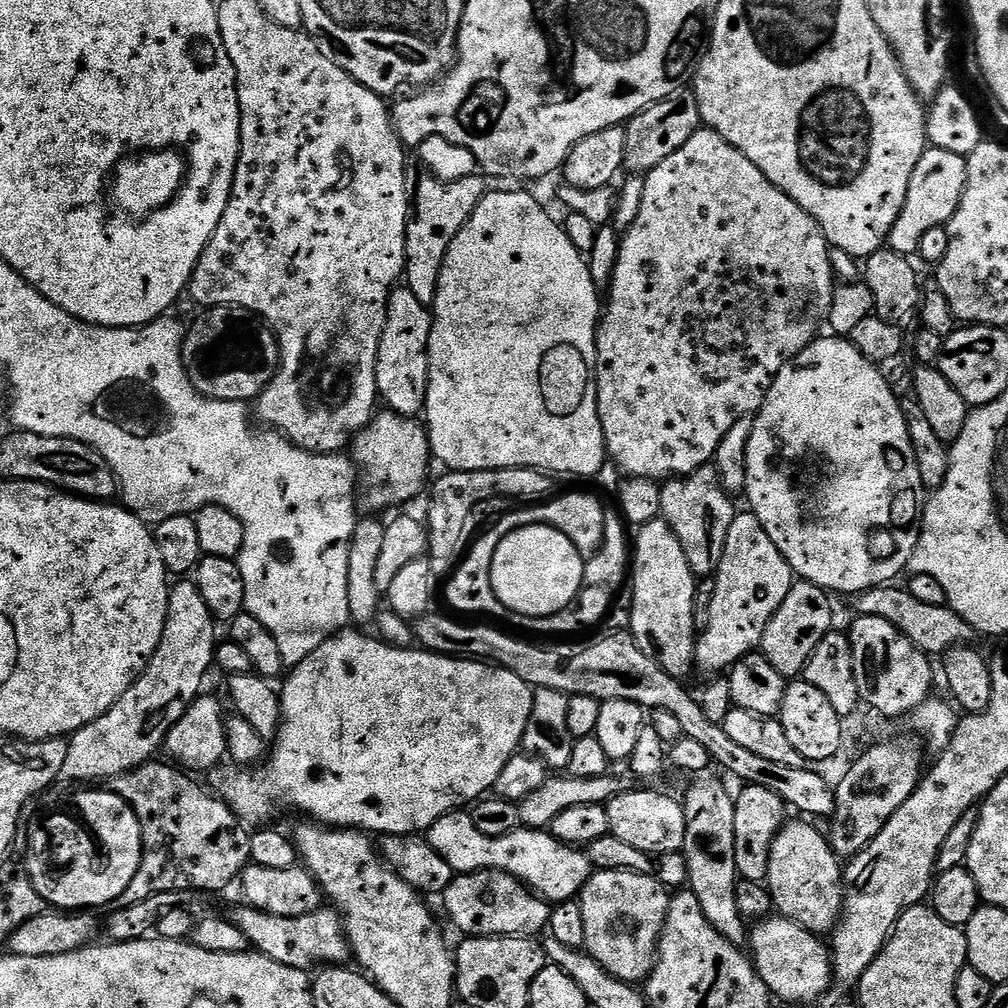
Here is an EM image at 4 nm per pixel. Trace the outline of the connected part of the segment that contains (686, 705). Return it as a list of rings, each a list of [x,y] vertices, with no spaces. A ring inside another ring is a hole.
[[[429,614],[421,616],[415,621],[415,643],[421,649],[436,652],[439,656],[455,656],[461,660],[482,660],[491,662],[501,668],[518,674],[533,689],[549,688],[558,690],[565,696],[589,696],[601,702],[605,700],[625,700],[626,702],[638,702],[645,710],[661,708],[678,717],[682,725],[685,737],[694,739],[708,750],[711,763],[718,766],[721,764],[736,780],[741,780],[741,785],[766,786],[773,794],[778,794],[789,809],[797,808],[805,817],[816,816],[831,817],[836,808],[836,793],[833,785],[828,785],[824,776],[815,772],[815,767],[805,766],[781,766],[779,762],[770,762],[743,746],[737,746],[735,742],[726,735],[723,724],[710,722],[702,710],[699,699],[684,689],[685,685],[675,680],[658,662],[646,658],[642,650],[636,645],[631,635],[608,636],[597,644],[581,650],[577,656],[567,660],[556,652],[547,652],[539,648],[539,643],[528,638],[521,638],[508,630],[501,630],[496,626],[489,626],[484,622],[464,622],[459,624],[451,615],[435,616]]]

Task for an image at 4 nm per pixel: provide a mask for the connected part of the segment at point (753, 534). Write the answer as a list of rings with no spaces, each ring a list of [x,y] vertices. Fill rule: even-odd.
[[[740,510],[737,511],[734,522],[730,522],[730,534],[726,534],[726,550],[722,550],[722,562],[714,579],[714,598],[706,609],[708,621],[705,624],[703,621],[702,631],[696,641],[696,668],[699,671],[712,672],[708,674],[724,674],[732,665],[759,649],[760,639],[770,618],[778,610],[778,606],[782,606],[786,594],[792,588],[794,573],[778,546],[770,542],[770,534],[766,534],[762,522],[758,522],[751,510]]]

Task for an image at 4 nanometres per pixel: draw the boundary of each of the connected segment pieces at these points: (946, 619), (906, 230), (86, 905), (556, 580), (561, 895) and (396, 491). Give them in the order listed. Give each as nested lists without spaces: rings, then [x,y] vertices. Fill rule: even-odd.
[[[881,586],[859,593],[855,597],[857,608],[855,611],[861,616],[886,618],[890,626],[906,634],[906,638],[910,638],[914,646],[918,646],[932,658],[943,657],[944,653],[949,652],[952,648],[967,645],[971,641],[968,639],[973,639],[972,628],[953,608],[930,606],[927,602],[918,602],[918,598],[914,598],[914,594],[910,594],[907,587],[896,587]]]
[[[931,146],[925,148],[922,158],[918,158],[918,166],[914,166],[910,190],[906,190],[906,202],[894,222],[892,233],[888,235],[887,243],[891,251],[909,258],[915,257],[926,230],[943,228],[952,219],[962,202],[967,181],[968,162],[965,157],[950,154],[950,150],[938,150]]]
[[[106,788],[101,790],[79,791],[80,806],[86,812],[90,824],[104,840],[104,862],[92,862],[92,870],[70,870],[58,872],[50,870],[50,858],[46,858],[46,840],[38,826],[26,826],[26,864],[24,872],[31,882],[34,890],[42,897],[45,904],[55,909],[66,912],[79,910],[92,910],[94,906],[107,907],[121,896],[123,890],[130,886],[134,876],[141,865],[142,832],[141,822],[134,809],[124,798],[110,792]],[[96,868],[96,870],[94,870]]]
[[[531,524],[525,528],[514,530],[498,542],[498,550],[494,550],[494,562],[490,570],[490,578],[494,586],[494,594],[512,612],[517,612],[523,616],[552,616],[556,612],[561,612],[573,598],[580,592],[580,587],[584,585],[584,566],[586,558],[562,534],[562,530],[554,530],[545,524]]]
[[[464,810],[438,818],[438,822],[429,826],[426,839],[432,849],[450,862],[453,873],[505,872],[553,905],[564,900],[576,900],[594,871],[592,863],[579,847],[563,844],[551,831],[521,826],[505,836],[482,834],[482,830],[474,826],[471,815]]]
[[[380,410],[375,413],[372,417],[372,421],[366,425],[363,430],[356,433],[351,445],[350,445],[350,459],[353,464],[356,466],[356,470],[358,473],[358,480],[359,483],[362,485],[362,504],[364,507],[364,504],[366,507],[369,508],[369,513],[372,514],[380,514],[380,511],[383,510],[383,508],[396,508],[399,506],[399,504],[404,504],[407,502],[407,500],[412,500],[415,498],[416,495],[419,494],[420,491],[425,488],[426,485],[429,483],[428,480],[428,463],[433,463],[434,457],[432,454],[432,447],[428,444],[428,430],[427,427],[419,419],[410,417],[410,416],[400,416],[397,414],[397,412],[391,411],[391,410]]]

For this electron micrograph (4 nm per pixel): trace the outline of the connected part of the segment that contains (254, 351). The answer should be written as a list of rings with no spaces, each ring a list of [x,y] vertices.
[[[213,308],[182,337],[184,368],[198,394],[211,400],[255,401],[276,376],[280,348],[271,328],[244,308]]]

